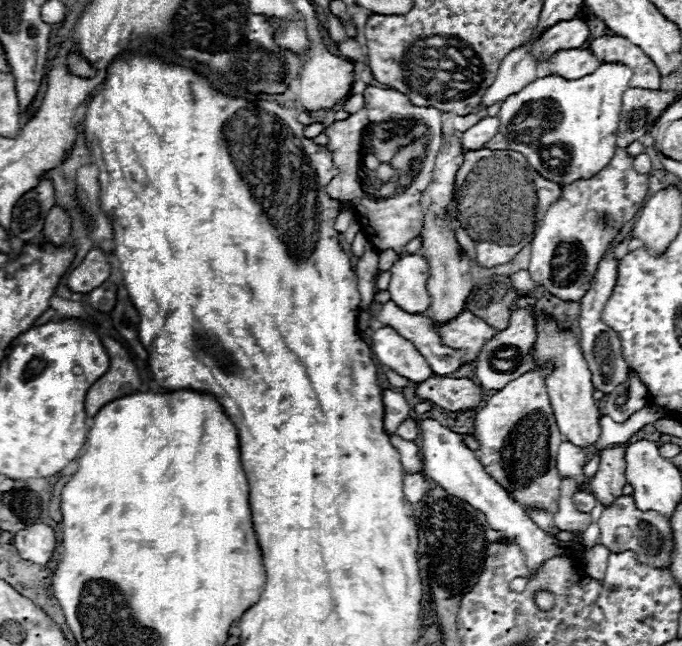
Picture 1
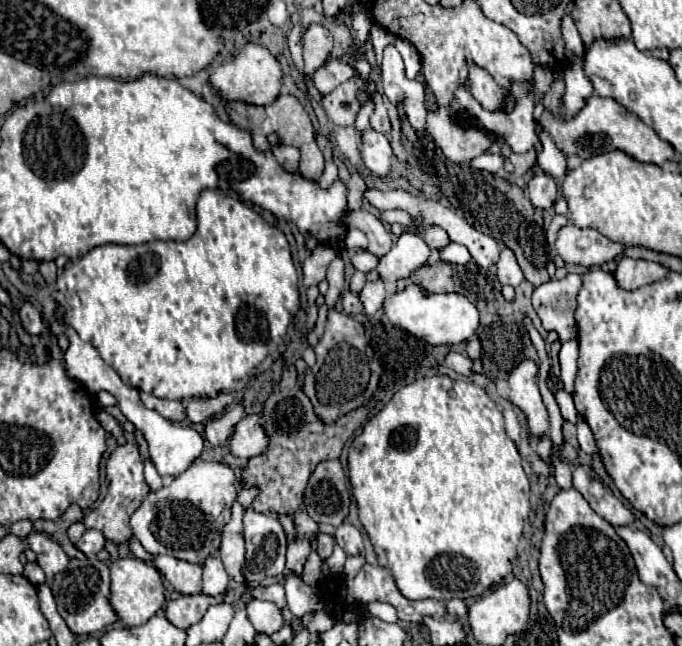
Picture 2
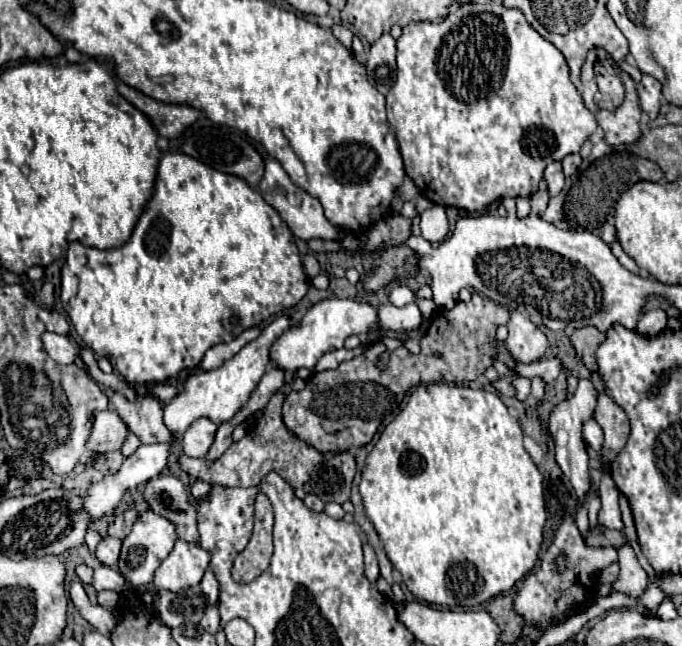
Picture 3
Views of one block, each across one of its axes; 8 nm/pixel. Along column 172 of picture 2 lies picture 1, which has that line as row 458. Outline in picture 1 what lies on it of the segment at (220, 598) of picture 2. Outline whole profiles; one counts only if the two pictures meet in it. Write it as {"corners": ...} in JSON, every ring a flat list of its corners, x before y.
{"corners":[[608,446,600,452,600,468,590,484,596,500,604,506,612,504,618,496,622,496,622,488,626,484,626,446]]}

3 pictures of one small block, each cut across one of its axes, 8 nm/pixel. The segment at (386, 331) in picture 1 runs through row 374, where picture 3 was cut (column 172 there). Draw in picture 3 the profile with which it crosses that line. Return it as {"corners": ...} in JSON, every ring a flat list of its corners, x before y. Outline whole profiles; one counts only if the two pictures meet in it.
{"corners":[[278,316,274,318,262,334,246,344,238,354,234,354,230,360,226,360,220,368,210,372,198,372,192,374,184,382,184,390,180,396,176,396,170,404,164,404,164,424,174,434,184,434,188,426,198,418,210,418,216,424,228,422,242,406,246,406,250,394,254,392,254,386,258,386,262,374,270,366,270,346,274,344,274,338,278,338,282,332,290,330,290,326,298,324,290,316]]}

